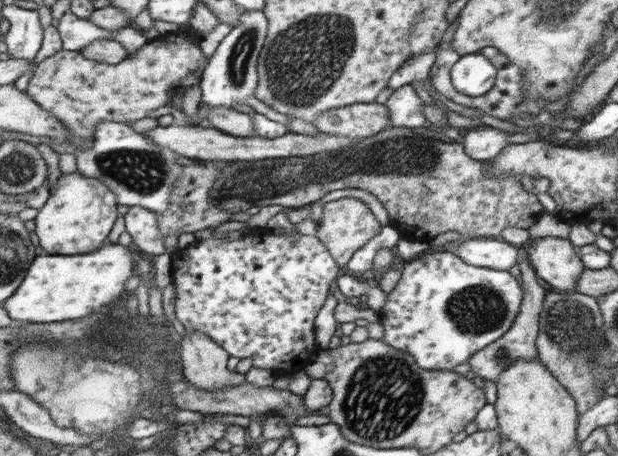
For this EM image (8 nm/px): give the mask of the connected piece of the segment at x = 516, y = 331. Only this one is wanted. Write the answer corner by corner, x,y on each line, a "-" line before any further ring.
526,256
518,259
518,271
520,271
520,279
524,287
524,302
520,307
520,312
517,318
514,319
513,325
497,342
490,343
489,346
484,347
480,351
476,351
474,355
470,355
467,364
474,374
482,380
498,381
498,375
505,371
506,367
514,365
518,358
536,361
536,335
538,335
538,327
540,327
540,311
542,311
542,303
546,292
536,282
537,275
532,269
530,262

